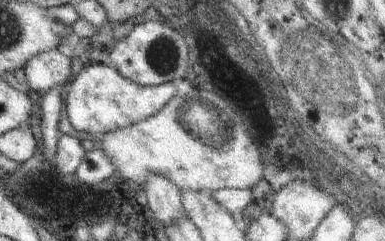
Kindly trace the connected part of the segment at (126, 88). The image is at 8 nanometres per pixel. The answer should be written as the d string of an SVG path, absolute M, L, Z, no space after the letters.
M93 62L84 67L65 99L65 113L77 135L88 133L91 136L103 136L109 132L140 123L141 120L155 115L177 94L174 82L165 82L156 86L142 86L120 74L113 65Z

